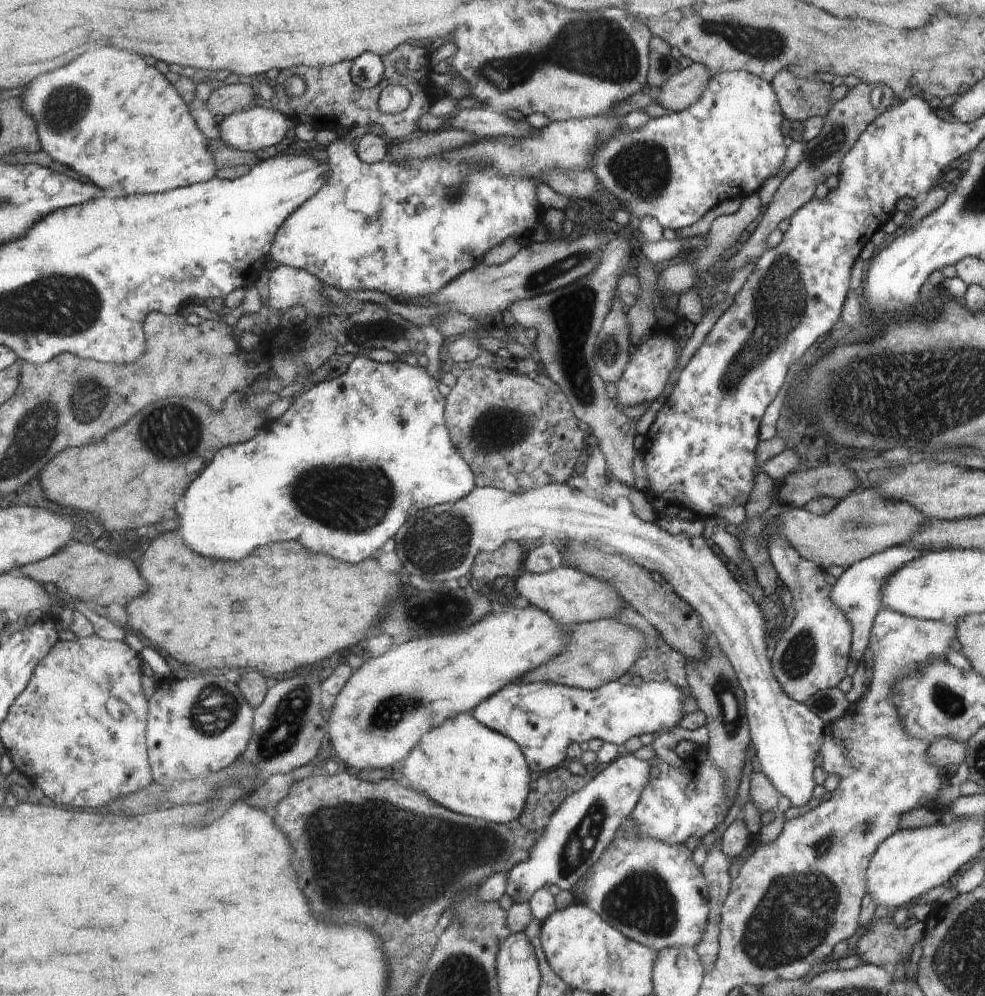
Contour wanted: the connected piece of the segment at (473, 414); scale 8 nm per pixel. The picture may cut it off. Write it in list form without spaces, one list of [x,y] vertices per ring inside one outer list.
[[[472,365],[457,374],[456,385],[451,388],[450,394],[446,397],[446,418],[450,418],[450,430],[454,430],[454,442],[458,442],[458,450],[462,450],[462,458],[465,459],[469,466],[472,468],[472,474],[476,477],[477,487],[496,487],[504,488],[506,491],[513,492],[515,490],[530,490],[537,487],[543,487],[553,483],[566,483],[570,478],[570,474],[574,472],[576,460],[580,456],[580,450],[584,448],[584,434],[578,428],[578,420],[572,414],[572,408],[568,399],[564,396],[564,392],[556,386],[555,382],[550,380],[550,377],[545,375],[538,375],[538,378],[532,380],[528,376],[520,376],[518,374],[508,374],[505,370],[498,372],[498,369],[492,368],[478,368],[478,365]]]

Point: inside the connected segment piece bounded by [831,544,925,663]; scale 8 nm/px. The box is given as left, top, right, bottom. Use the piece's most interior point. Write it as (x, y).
(858, 591)

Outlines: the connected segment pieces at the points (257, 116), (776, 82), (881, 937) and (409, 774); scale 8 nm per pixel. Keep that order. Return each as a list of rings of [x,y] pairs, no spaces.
[[[256,107],[222,119],[219,134],[220,139],[232,148],[257,153],[280,144],[290,125],[284,114]]]
[[[781,71],[773,78],[772,85],[788,120],[806,122],[812,117],[825,117],[826,110],[831,107],[832,85],[822,82],[816,76],[795,77],[788,71]]]
[[[875,919],[859,939],[857,955],[865,963],[891,968],[898,961],[910,960],[915,944],[923,938],[924,928],[923,920],[905,928]]]
[[[464,713],[430,729],[405,758],[402,774],[405,783],[412,784],[420,794],[449,811],[491,823],[506,824],[521,816],[529,798],[531,784],[528,765],[528,760],[517,742],[500,731],[484,726],[472,716],[472,713]]]

